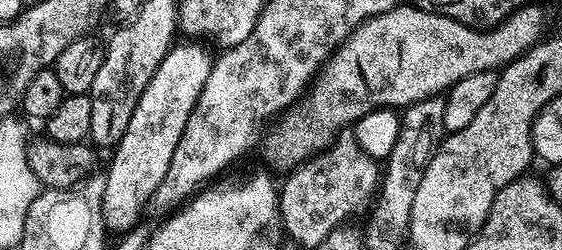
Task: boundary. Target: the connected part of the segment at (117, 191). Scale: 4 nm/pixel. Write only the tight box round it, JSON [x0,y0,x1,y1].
[102,41,212,232]

